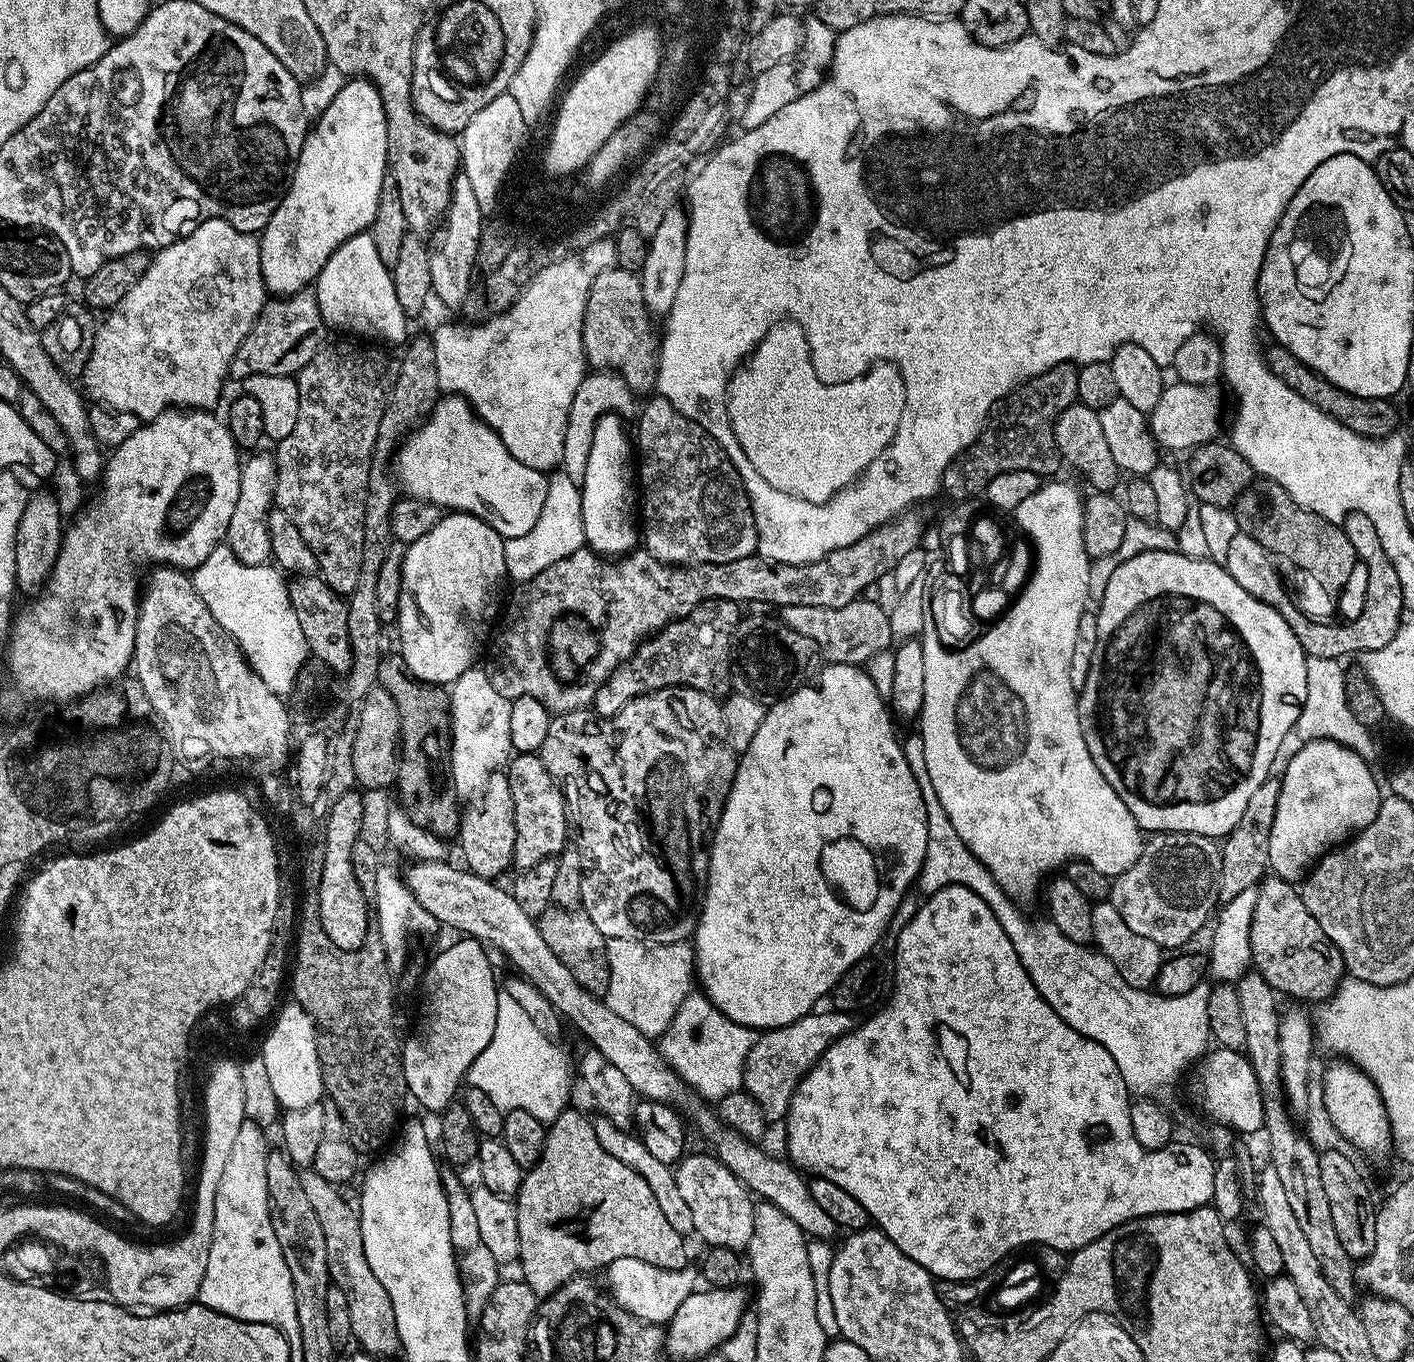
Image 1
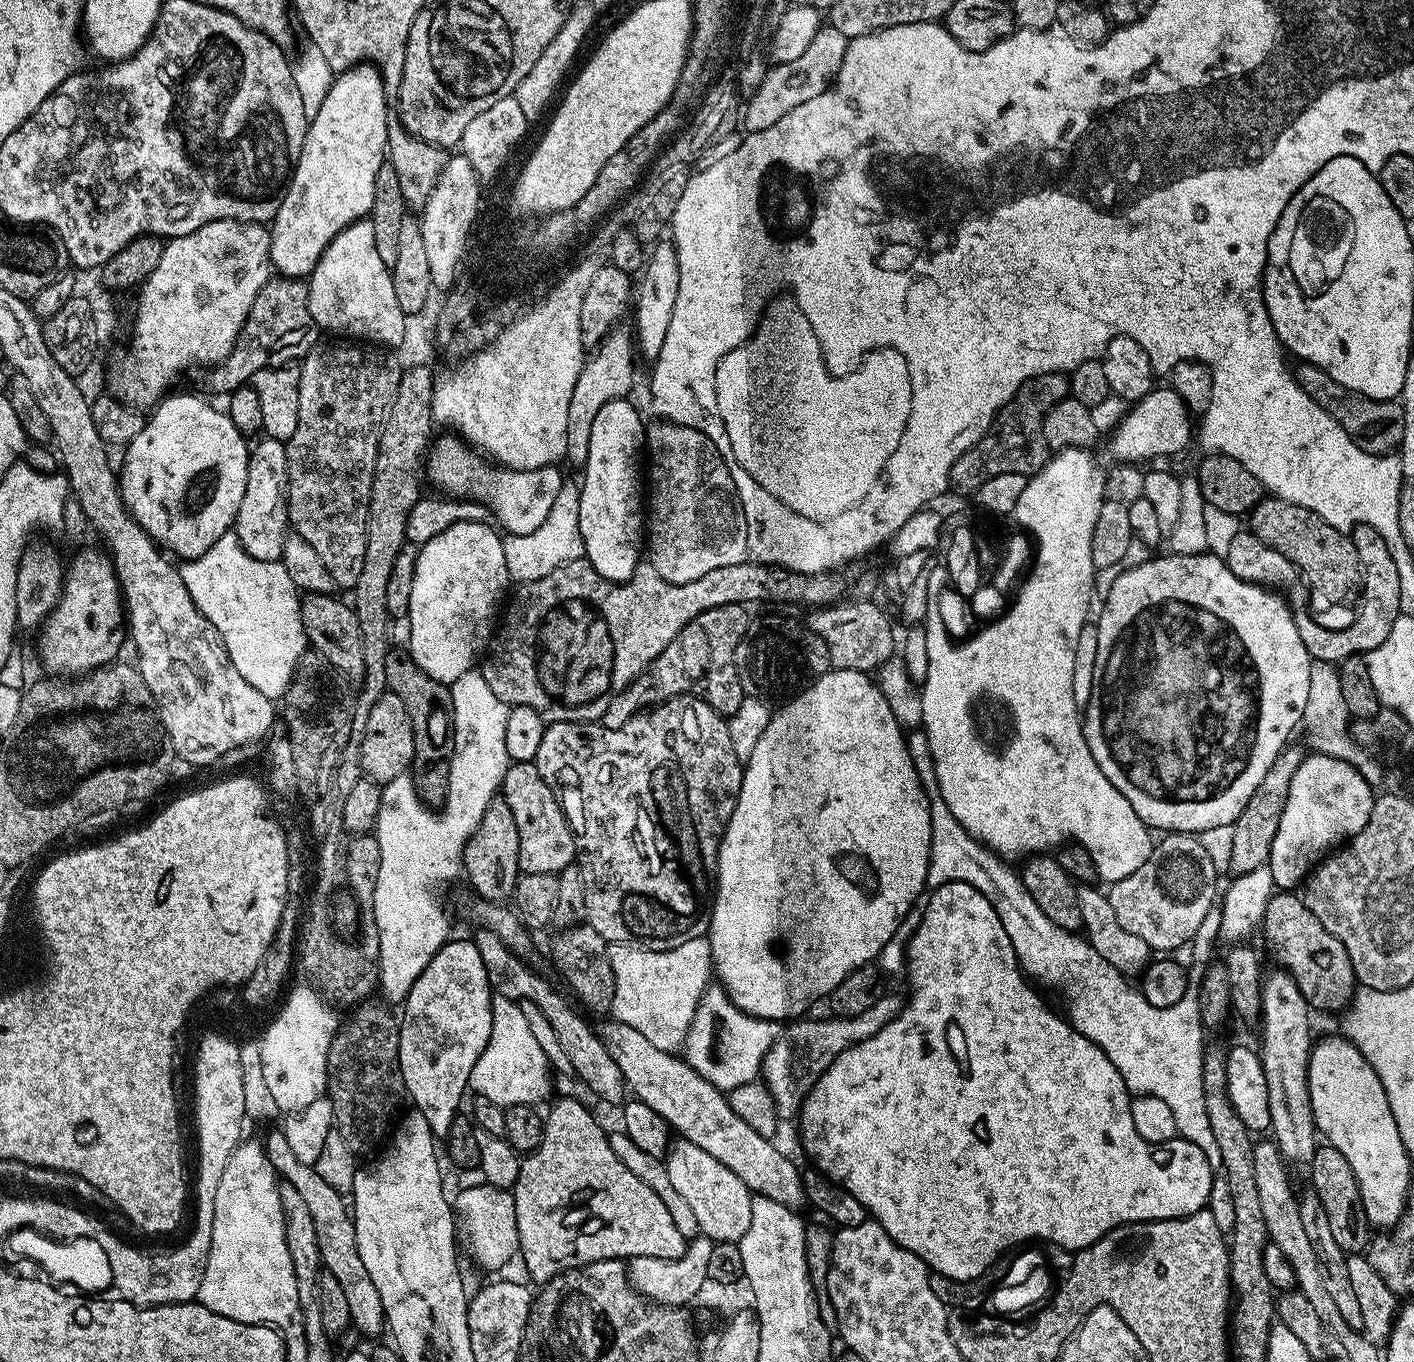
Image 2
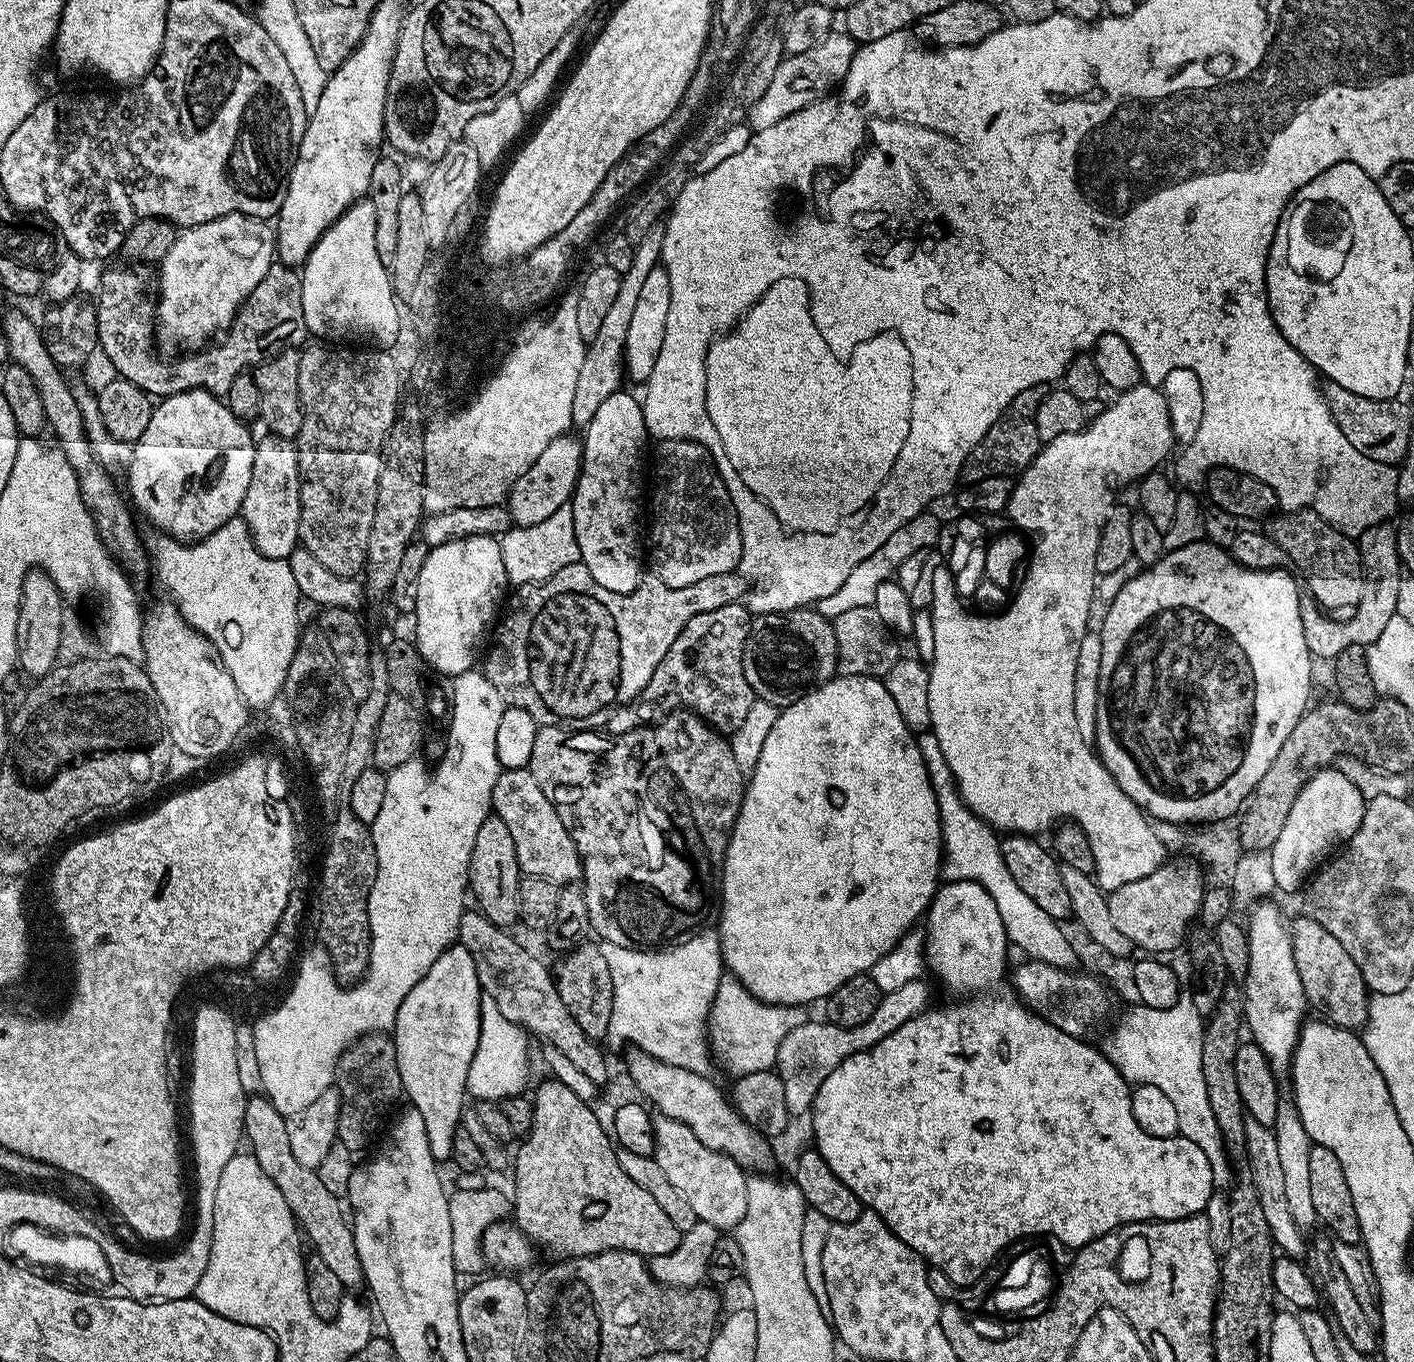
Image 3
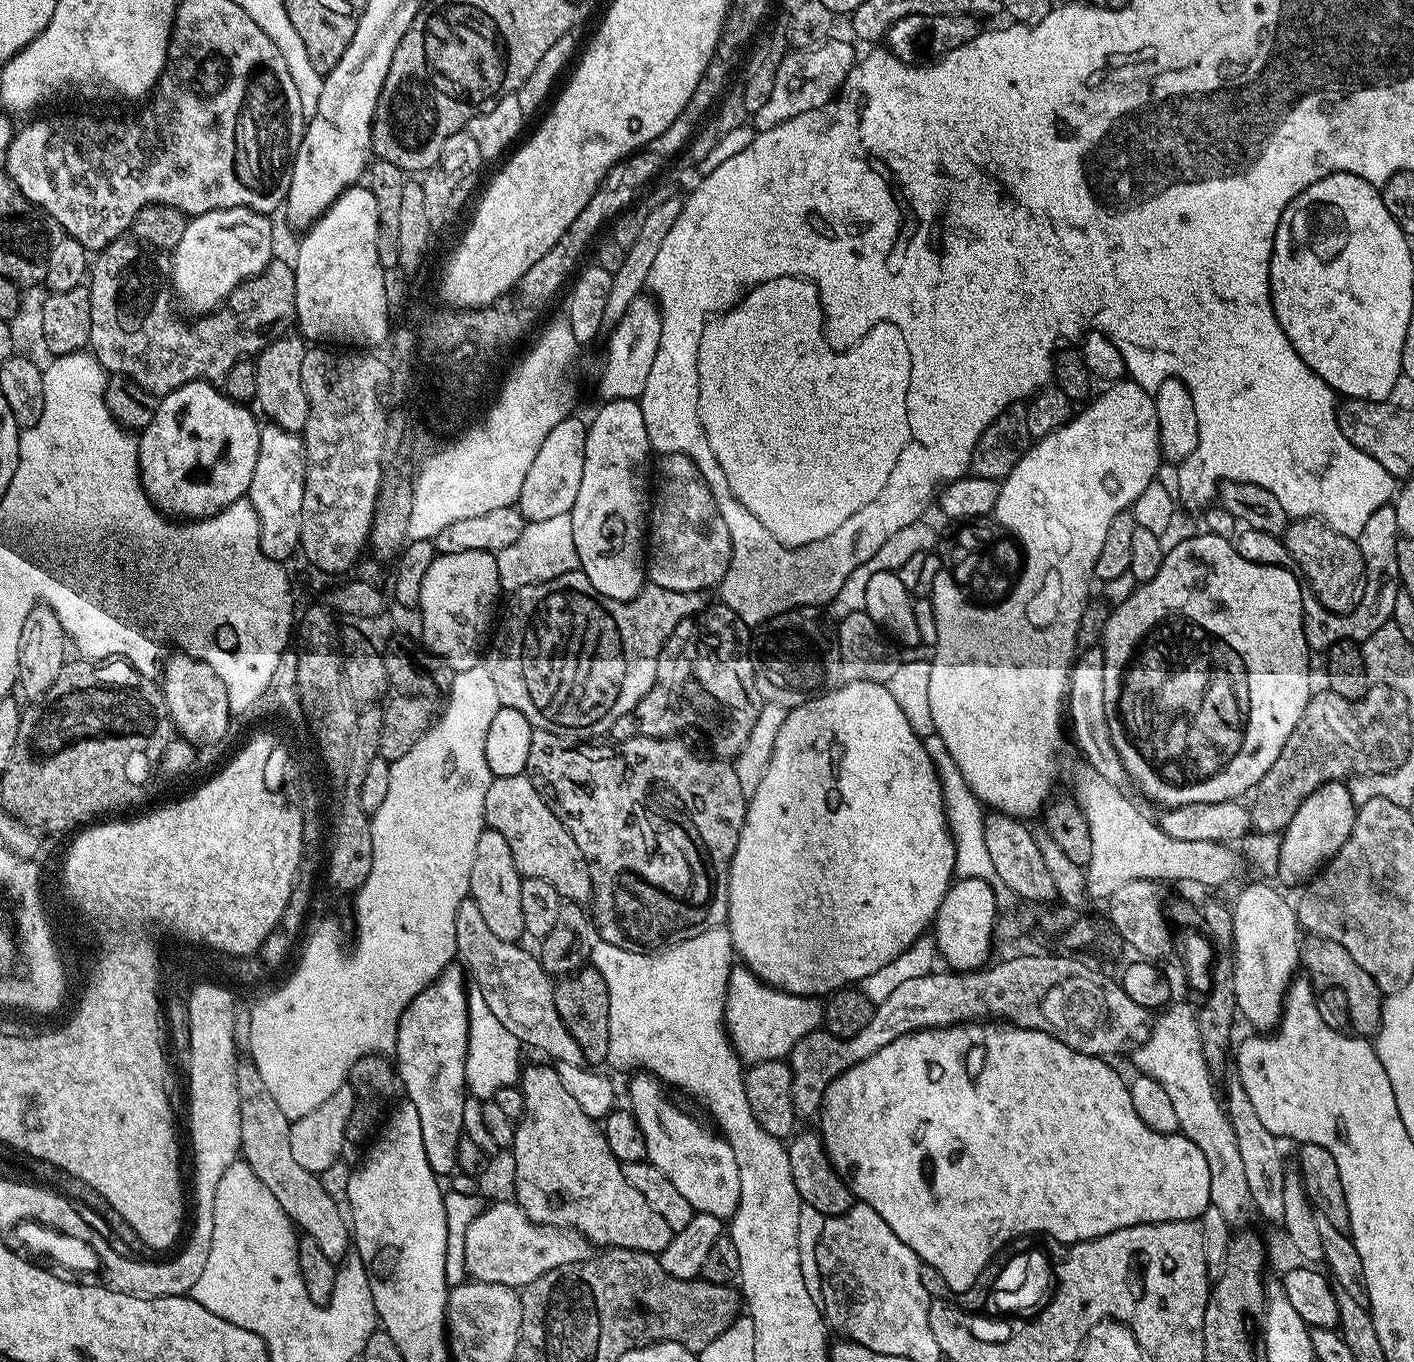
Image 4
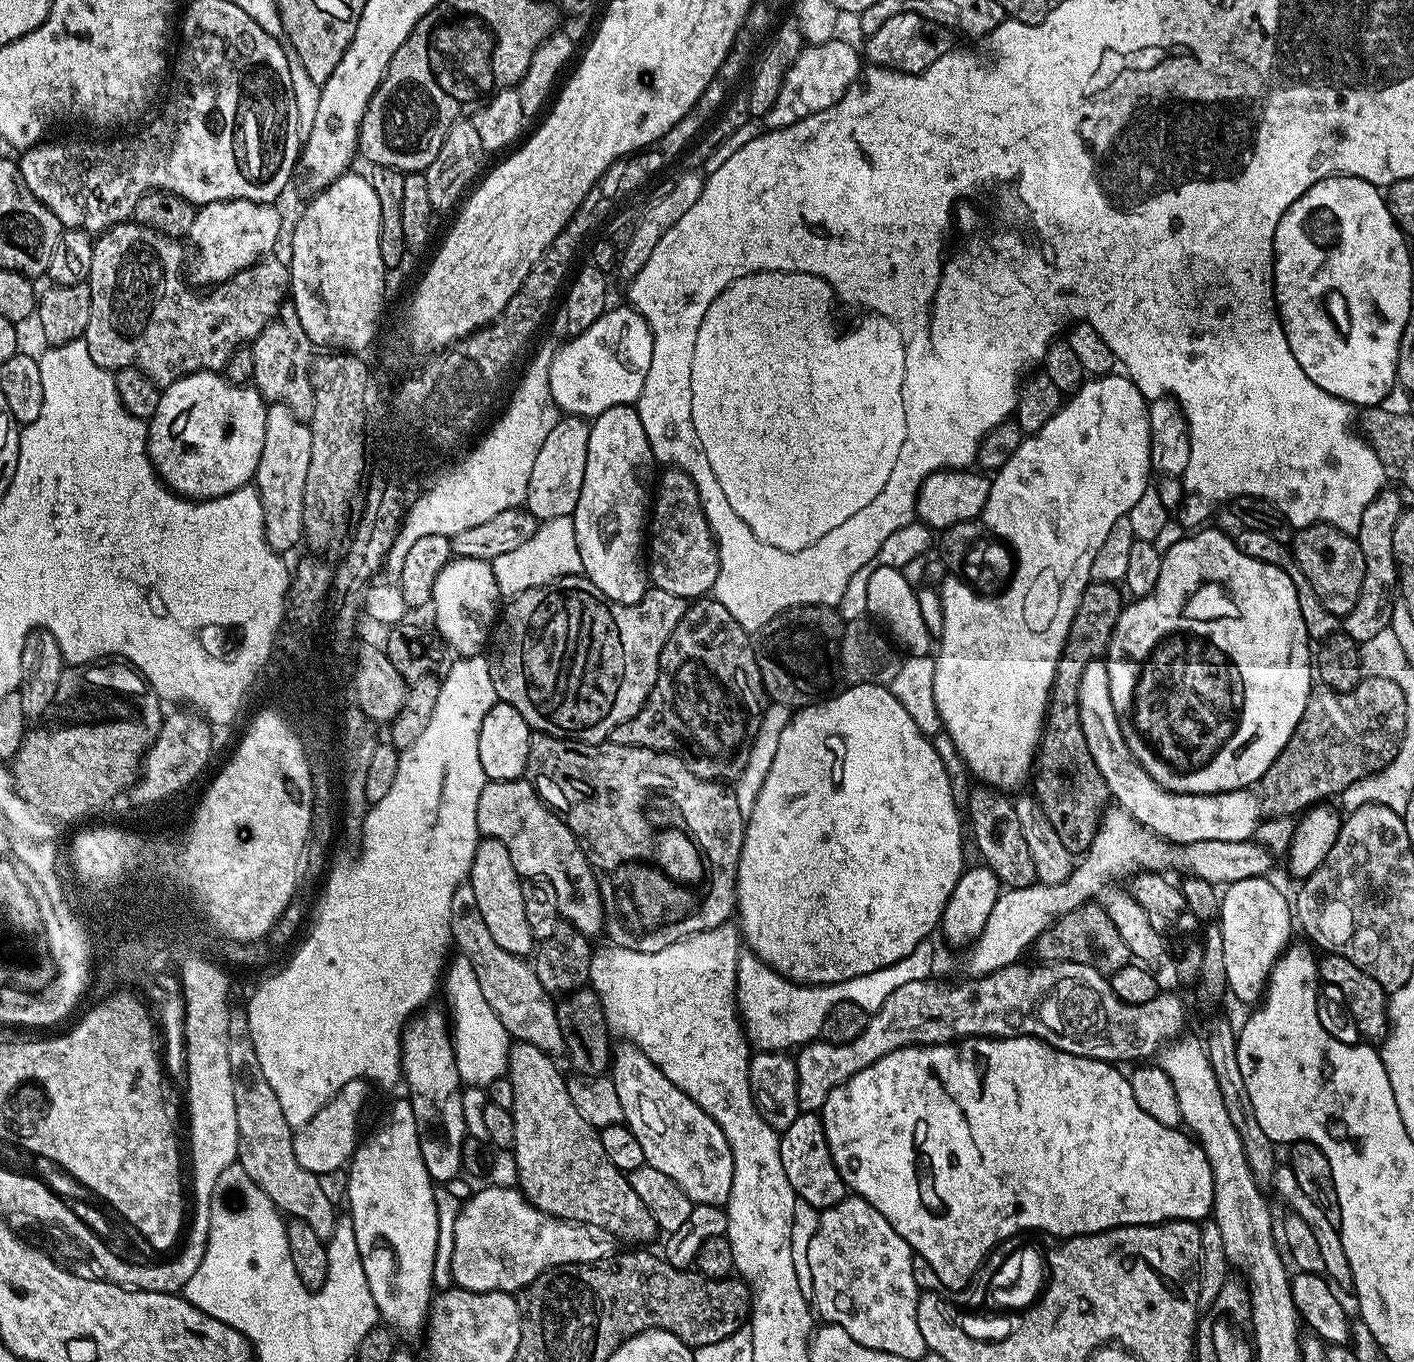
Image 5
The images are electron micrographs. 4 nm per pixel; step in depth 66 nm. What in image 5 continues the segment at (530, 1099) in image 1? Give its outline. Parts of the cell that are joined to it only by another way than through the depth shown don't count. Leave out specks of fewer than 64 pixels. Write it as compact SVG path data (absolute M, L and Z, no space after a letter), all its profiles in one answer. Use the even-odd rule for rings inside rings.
M459 954L451 957L442 977L442 988L448 991L448 1000L452 1003L450 1035L461 1081L468 1086L487 1086L503 1077L508 1070L510 1037L498 1014L490 1010L490 1002L486 1002L486 997L482 995L474 966L470 966L470 958Z

